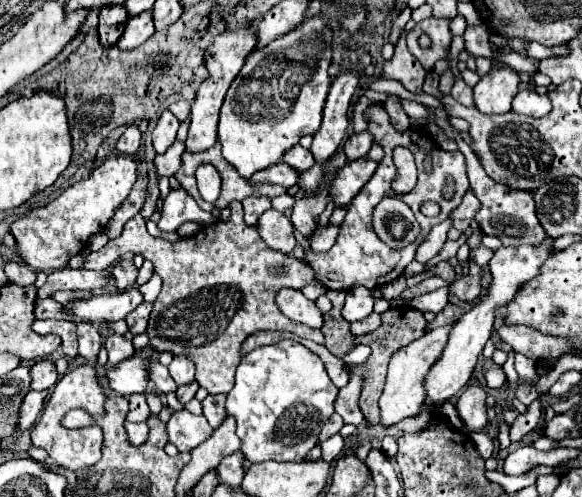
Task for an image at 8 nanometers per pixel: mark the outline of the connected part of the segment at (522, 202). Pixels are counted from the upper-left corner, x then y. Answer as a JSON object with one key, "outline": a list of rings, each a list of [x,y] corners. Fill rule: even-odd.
{"outline":[[[430,108],[430,112],[436,116],[436,124],[440,128],[446,130],[446,134],[458,142],[460,152],[466,156],[466,166],[468,166],[468,178],[470,178],[470,186],[472,192],[476,194],[476,198],[480,200],[482,208],[476,214],[476,220],[482,228],[484,234],[492,234],[498,236],[502,240],[504,246],[520,246],[520,244],[540,244],[544,240],[544,228],[540,226],[540,220],[536,218],[536,206],[534,206],[534,198],[532,192],[526,190],[508,190],[504,184],[500,182],[492,182],[492,178],[488,178],[488,174],[484,172],[484,168],[480,166],[480,160],[476,158],[476,154],[470,150],[470,146],[466,142],[462,142],[462,138],[458,134],[452,132],[452,128],[448,126],[448,116],[444,110],[434,110]]]}

